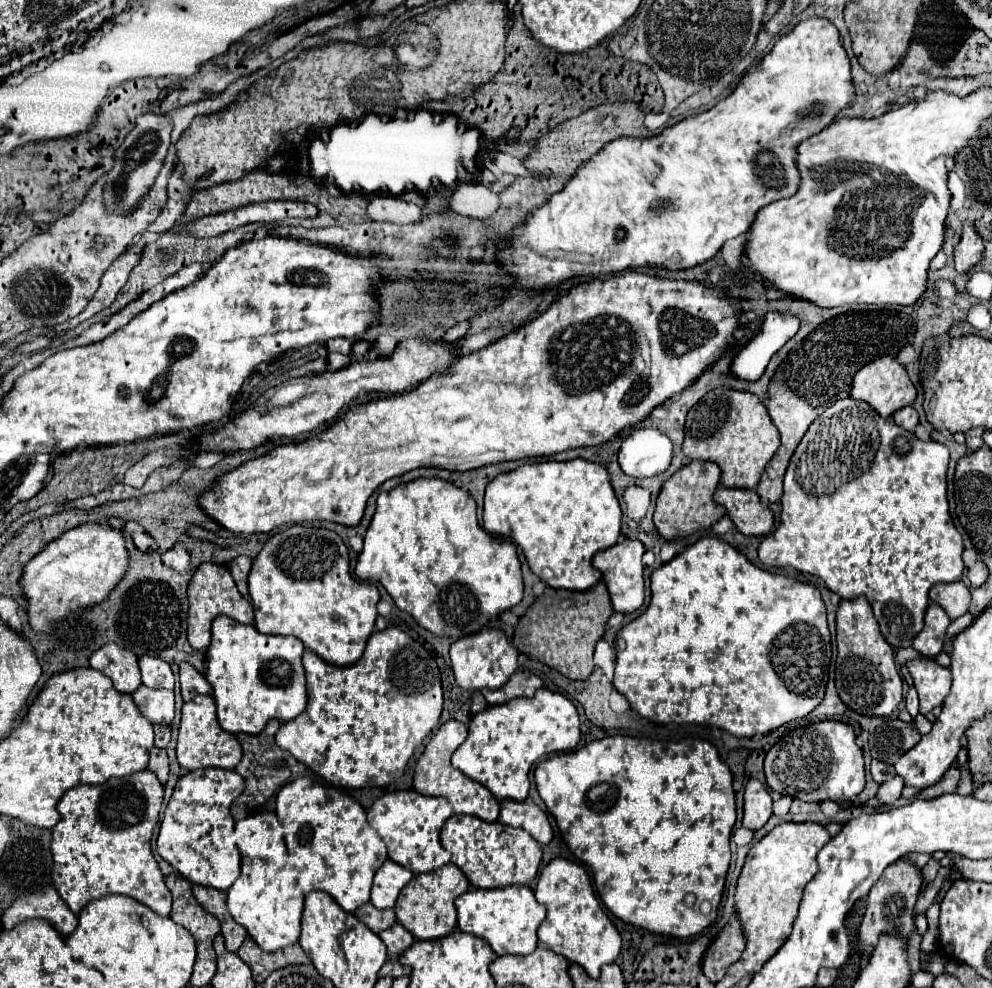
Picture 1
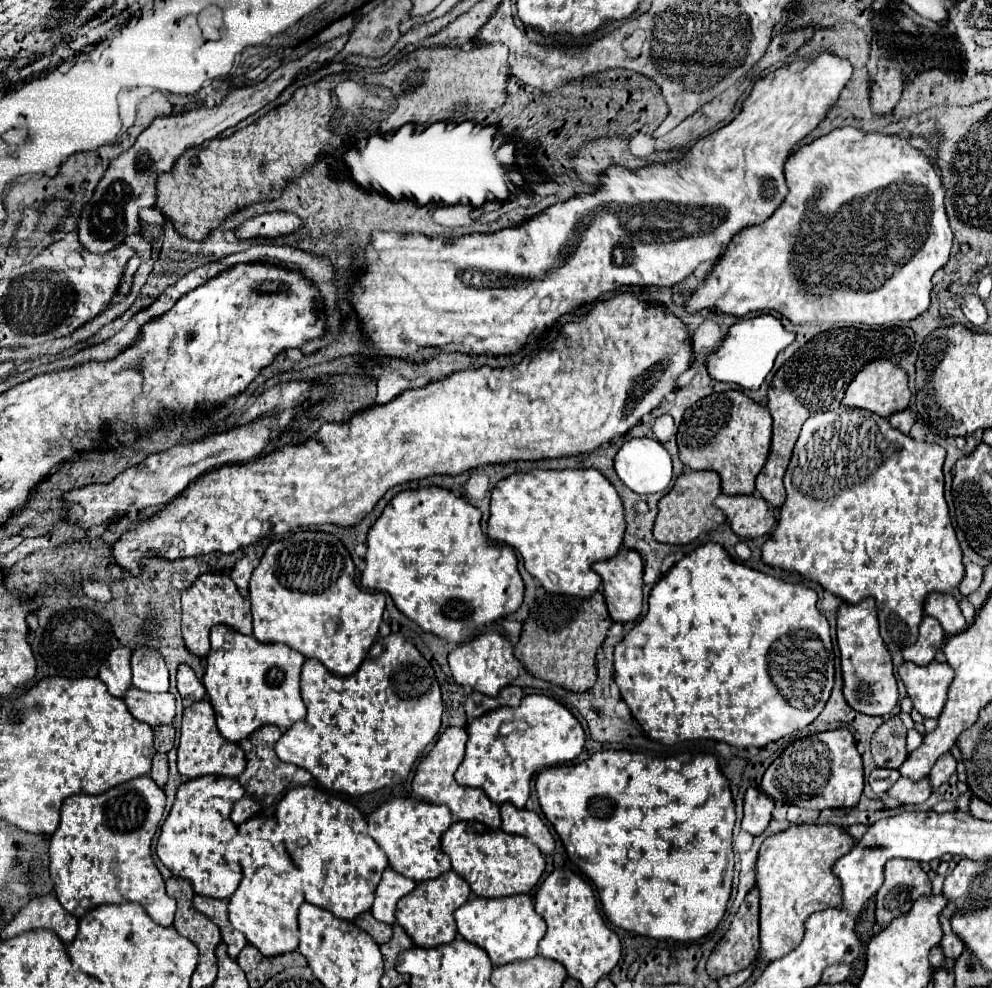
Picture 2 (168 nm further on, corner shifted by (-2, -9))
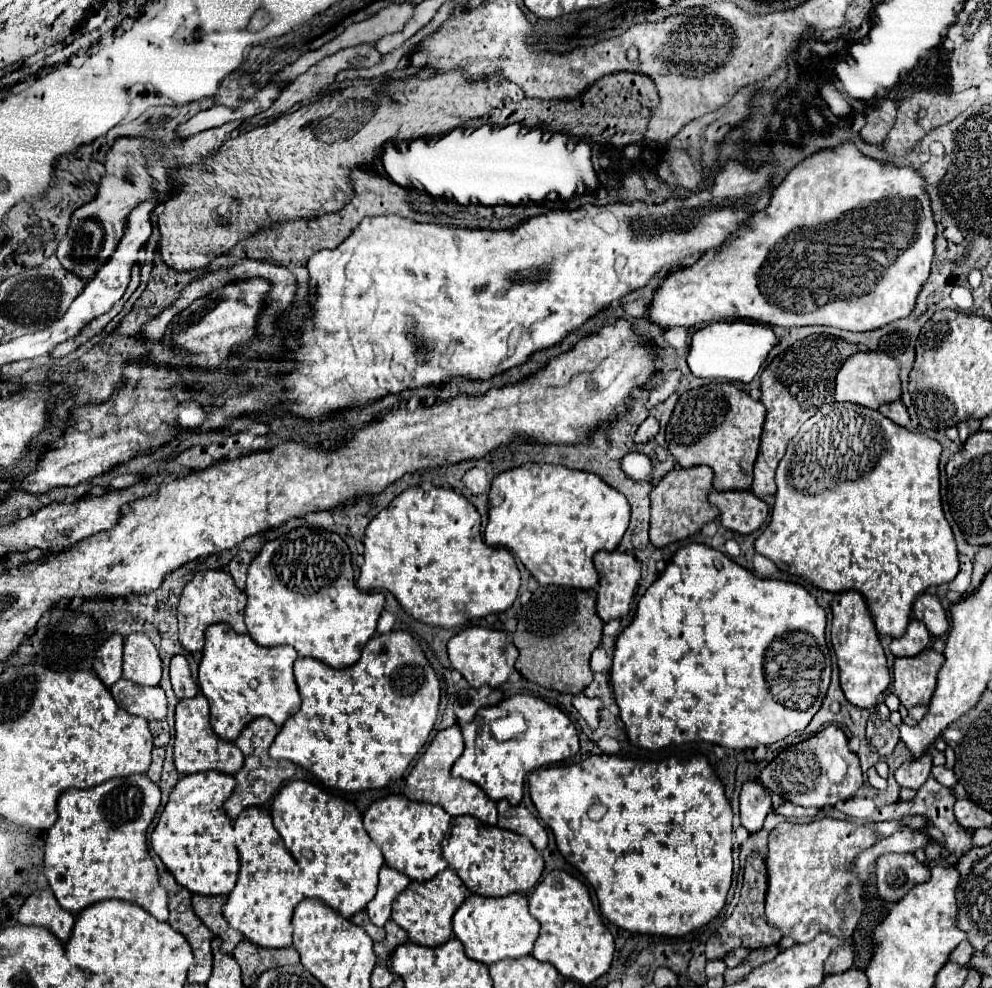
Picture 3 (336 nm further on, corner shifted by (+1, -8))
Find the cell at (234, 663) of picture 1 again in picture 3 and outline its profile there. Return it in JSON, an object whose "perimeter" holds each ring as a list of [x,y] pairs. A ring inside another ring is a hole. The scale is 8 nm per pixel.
{"perimeter":[[[213,624],[205,632],[203,660],[199,664],[199,686],[211,706],[211,728],[217,736],[233,742],[255,718],[267,716],[275,726],[295,716],[301,696],[293,676],[297,650],[293,646],[263,648],[249,634],[237,634],[229,624]]]}

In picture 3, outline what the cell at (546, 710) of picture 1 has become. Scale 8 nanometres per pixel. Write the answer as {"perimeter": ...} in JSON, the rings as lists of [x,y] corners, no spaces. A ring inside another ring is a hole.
{"perimeter":[[[527,694],[511,696],[511,698],[503,700],[499,706],[481,708],[475,714],[475,718],[469,724],[465,724],[461,730],[463,730],[463,738],[465,738],[465,752],[453,764],[451,774],[477,784],[481,790],[485,790],[485,794],[491,800],[497,802],[497,800],[505,798],[513,806],[517,806],[523,798],[525,774],[529,774],[531,770],[537,770],[541,766],[563,762],[563,760],[575,756],[579,750],[579,736],[577,736],[573,722],[559,708],[547,704],[541,698],[527,696]],[[511,712],[525,714],[527,732],[519,734],[513,740],[497,742],[489,730],[489,722],[495,718],[507,716]]]}

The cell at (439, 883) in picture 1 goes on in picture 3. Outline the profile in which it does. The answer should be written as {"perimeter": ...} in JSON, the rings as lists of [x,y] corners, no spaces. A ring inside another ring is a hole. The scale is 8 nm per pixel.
{"perimeter":[[[447,868],[425,882],[411,882],[393,902],[391,918],[409,934],[409,940],[425,946],[439,946],[451,938],[451,918],[467,896],[467,888],[455,870]]]}

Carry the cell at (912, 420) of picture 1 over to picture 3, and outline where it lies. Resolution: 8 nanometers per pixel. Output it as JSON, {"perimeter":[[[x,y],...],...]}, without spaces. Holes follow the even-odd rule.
{"perimeter":[[[901,400],[883,404],[883,406],[879,408],[879,412],[881,412],[883,416],[887,416],[889,420],[893,420],[895,424],[899,424],[899,426],[907,426],[907,424],[909,424],[909,414],[907,414],[907,408],[903,406]]]}

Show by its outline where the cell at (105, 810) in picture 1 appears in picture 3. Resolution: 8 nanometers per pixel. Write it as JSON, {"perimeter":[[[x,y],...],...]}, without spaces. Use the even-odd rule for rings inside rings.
{"perimeter":[[[133,774],[127,778],[115,778],[111,782],[99,784],[89,790],[65,790],[59,796],[59,818],[53,828],[47,832],[45,840],[45,876],[57,898],[57,902],[77,914],[83,908],[101,902],[101,900],[127,900],[161,922],[167,922],[167,890],[159,886],[157,866],[147,850],[147,828],[153,822],[153,816],[161,804],[161,790],[155,782],[149,782],[147,774]]]}

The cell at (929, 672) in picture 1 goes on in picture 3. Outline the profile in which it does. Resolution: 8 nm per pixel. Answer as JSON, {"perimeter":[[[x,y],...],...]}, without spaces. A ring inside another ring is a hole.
{"perimeter":[[[933,648],[923,650],[923,654],[917,654],[913,658],[897,658],[893,664],[893,694],[901,700],[905,708],[915,708],[915,706],[929,706],[933,692],[937,688],[937,674],[939,668],[943,666],[945,658],[943,654],[937,654]]]}

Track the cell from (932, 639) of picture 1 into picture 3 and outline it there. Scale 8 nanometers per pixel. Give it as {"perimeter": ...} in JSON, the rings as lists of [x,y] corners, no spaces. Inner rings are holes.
{"perimeter":[[[911,620],[905,636],[891,642],[891,652],[895,656],[917,656],[929,646],[929,642],[931,634],[925,628],[925,624],[919,620]]]}

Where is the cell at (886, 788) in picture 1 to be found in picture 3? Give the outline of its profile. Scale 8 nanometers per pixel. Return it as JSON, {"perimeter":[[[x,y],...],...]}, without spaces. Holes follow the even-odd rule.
{"perimeter":[[[923,754],[921,760],[917,762],[905,762],[901,768],[895,770],[895,780],[901,788],[911,788],[911,790],[919,790],[927,778],[931,774],[931,756]]]}

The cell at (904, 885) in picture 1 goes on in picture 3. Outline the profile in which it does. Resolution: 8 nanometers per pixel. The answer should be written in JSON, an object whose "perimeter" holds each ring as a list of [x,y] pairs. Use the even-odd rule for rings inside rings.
{"perimeter":[[[887,854],[877,860],[875,876],[879,896],[885,902],[899,902],[913,886],[927,882],[931,872],[913,854]]]}

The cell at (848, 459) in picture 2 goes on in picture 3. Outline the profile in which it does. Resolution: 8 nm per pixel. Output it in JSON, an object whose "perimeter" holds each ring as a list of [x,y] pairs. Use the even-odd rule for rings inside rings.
{"perimeter":[[[833,402],[829,406],[823,406],[817,414],[805,420],[799,434],[789,442],[787,452],[783,460],[779,462],[775,480],[777,480],[777,494],[773,504],[773,514],[769,526],[761,532],[761,536],[755,540],[755,550],[761,556],[767,556],[777,568],[787,570],[789,574],[807,578],[817,588],[839,594],[847,590],[857,590],[865,596],[867,604],[871,606],[875,626],[879,634],[887,634],[891,638],[901,638],[909,626],[909,614],[915,598],[923,594],[929,586],[941,586],[951,582],[959,572],[959,560],[957,560],[957,548],[955,538],[951,532],[949,522],[943,516],[941,508],[941,496],[939,496],[939,456],[941,456],[941,444],[925,434],[909,432],[907,428],[897,426],[889,418],[885,418],[877,410],[869,410],[857,404],[845,404],[845,402]]]}

